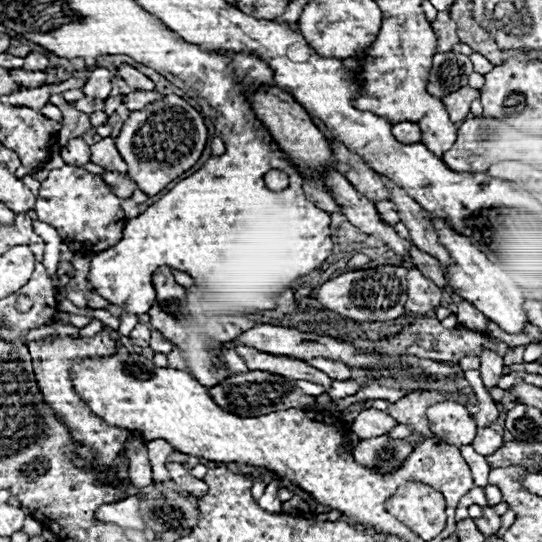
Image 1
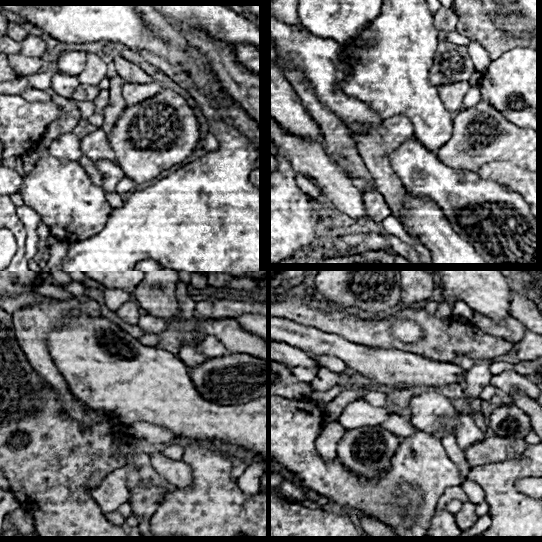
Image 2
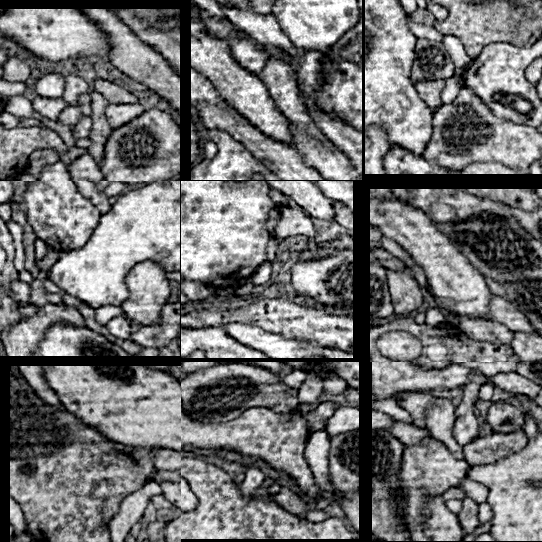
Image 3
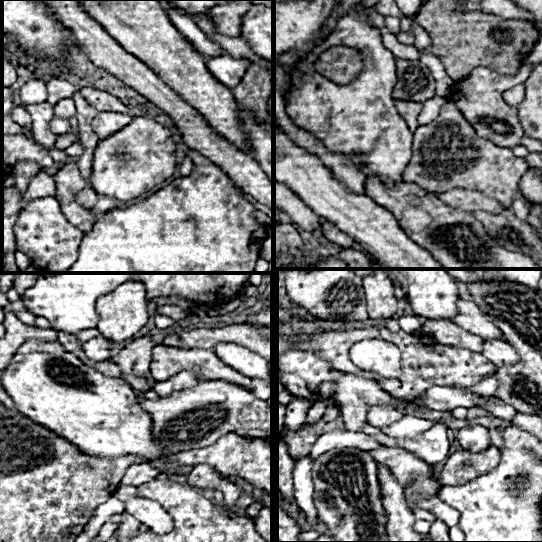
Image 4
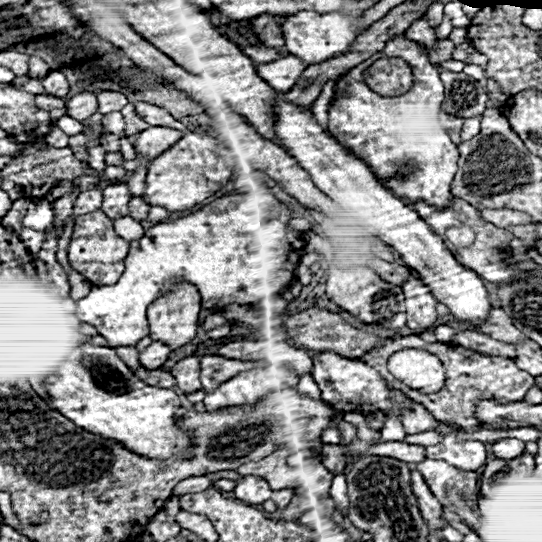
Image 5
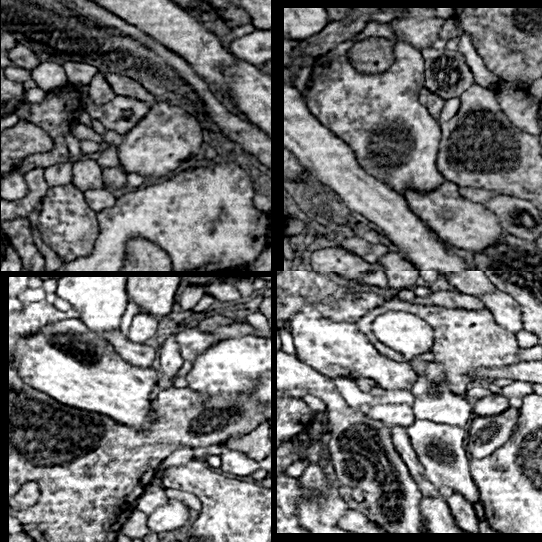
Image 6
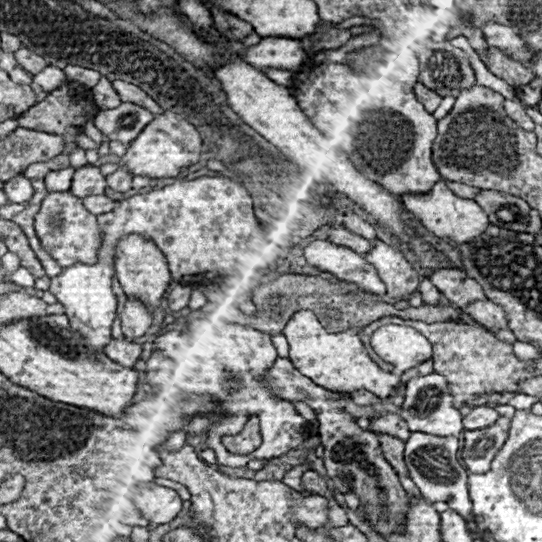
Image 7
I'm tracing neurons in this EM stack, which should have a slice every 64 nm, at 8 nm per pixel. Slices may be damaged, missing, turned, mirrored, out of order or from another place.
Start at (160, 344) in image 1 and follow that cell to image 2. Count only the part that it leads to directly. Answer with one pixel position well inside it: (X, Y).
(149, 323)

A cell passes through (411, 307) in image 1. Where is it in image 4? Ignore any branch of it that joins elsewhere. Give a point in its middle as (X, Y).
(380, 289)

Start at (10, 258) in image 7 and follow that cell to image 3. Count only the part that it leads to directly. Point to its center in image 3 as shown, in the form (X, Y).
(21, 291)

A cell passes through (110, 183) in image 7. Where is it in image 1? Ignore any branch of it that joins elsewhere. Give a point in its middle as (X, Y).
(121, 185)

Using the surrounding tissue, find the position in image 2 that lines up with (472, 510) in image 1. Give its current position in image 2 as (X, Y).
(453, 507)

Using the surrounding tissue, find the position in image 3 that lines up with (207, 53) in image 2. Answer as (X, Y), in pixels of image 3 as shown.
(197, 58)

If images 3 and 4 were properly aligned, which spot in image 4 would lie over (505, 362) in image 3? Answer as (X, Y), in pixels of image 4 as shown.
(478, 382)

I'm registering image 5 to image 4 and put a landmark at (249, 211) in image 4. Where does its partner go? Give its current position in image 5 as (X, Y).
(295, 218)

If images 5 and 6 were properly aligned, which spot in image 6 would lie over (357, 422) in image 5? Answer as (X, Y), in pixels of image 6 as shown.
(340, 385)

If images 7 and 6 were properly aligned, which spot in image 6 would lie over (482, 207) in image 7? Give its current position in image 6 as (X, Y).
(489, 210)

